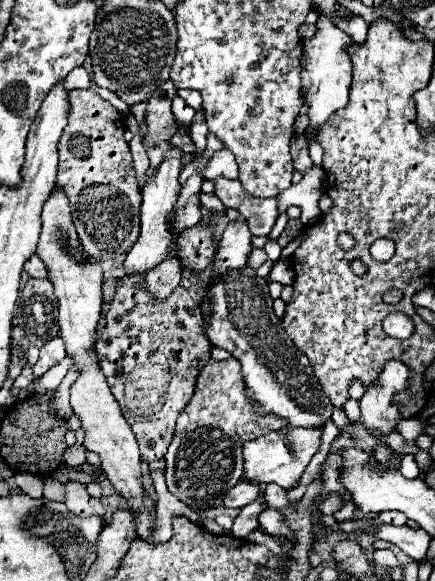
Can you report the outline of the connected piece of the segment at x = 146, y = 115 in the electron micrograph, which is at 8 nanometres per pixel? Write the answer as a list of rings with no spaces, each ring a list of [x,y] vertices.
[[[166,80],[150,94],[150,98],[146,102],[138,102],[138,104],[130,106],[130,112],[138,120],[142,142],[144,142],[148,158],[150,158],[150,170],[146,176],[150,176],[152,168],[162,158],[162,150],[154,144],[158,144],[162,140],[170,140],[178,130],[178,122],[176,122],[176,128],[170,128],[170,124],[164,124],[168,120],[176,120],[170,110],[174,96],[176,96],[176,86],[170,80]]]

